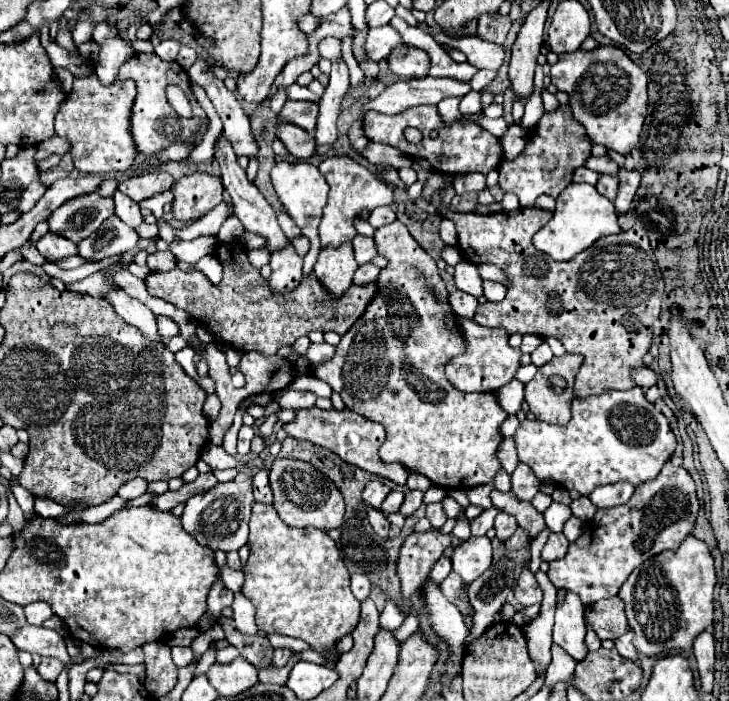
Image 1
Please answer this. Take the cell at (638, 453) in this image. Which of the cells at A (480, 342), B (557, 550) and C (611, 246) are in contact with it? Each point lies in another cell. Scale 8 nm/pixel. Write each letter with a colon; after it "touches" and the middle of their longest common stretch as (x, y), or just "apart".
A: apart
B: apart
C: touches (605, 391)

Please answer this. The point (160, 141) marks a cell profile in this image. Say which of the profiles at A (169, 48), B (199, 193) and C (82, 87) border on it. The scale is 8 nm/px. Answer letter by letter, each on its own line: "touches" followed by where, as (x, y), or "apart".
A: touches (162, 58)
B: apart
C: touches (131, 109)

